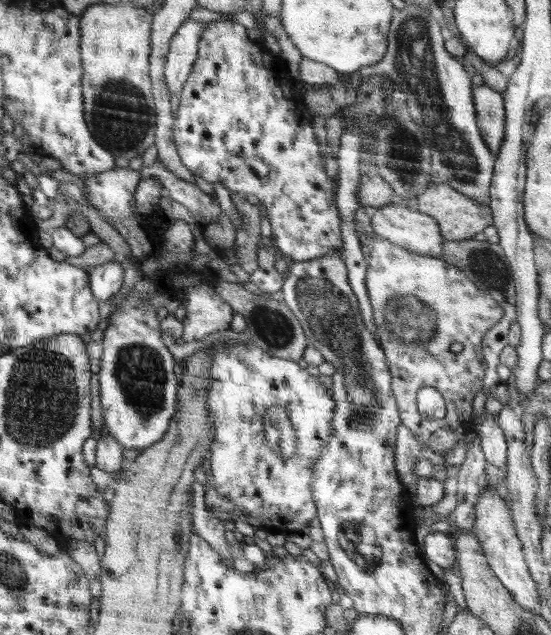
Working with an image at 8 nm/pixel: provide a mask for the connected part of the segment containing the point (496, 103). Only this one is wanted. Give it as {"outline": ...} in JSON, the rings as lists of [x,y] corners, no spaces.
{"outline":[[[485,83],[474,86],[475,108],[478,110],[479,131],[490,146],[492,152],[498,154],[504,138],[504,102],[496,90],[490,90]]]}

